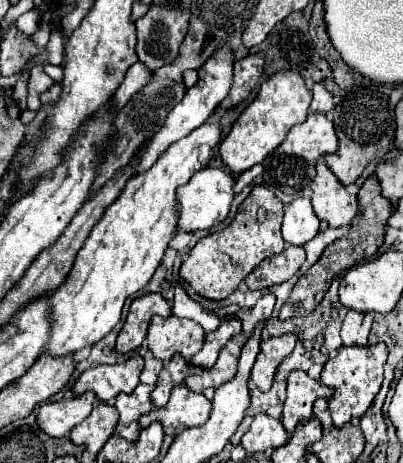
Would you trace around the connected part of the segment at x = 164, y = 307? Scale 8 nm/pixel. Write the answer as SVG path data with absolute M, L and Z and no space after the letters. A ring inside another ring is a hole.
M149 293L149 295L133 299L125 325L117 337L117 347L115 347L117 353L121 353L121 355L129 353L143 343L153 315L161 315L161 317L171 315L171 307L161 297L161 293Z

